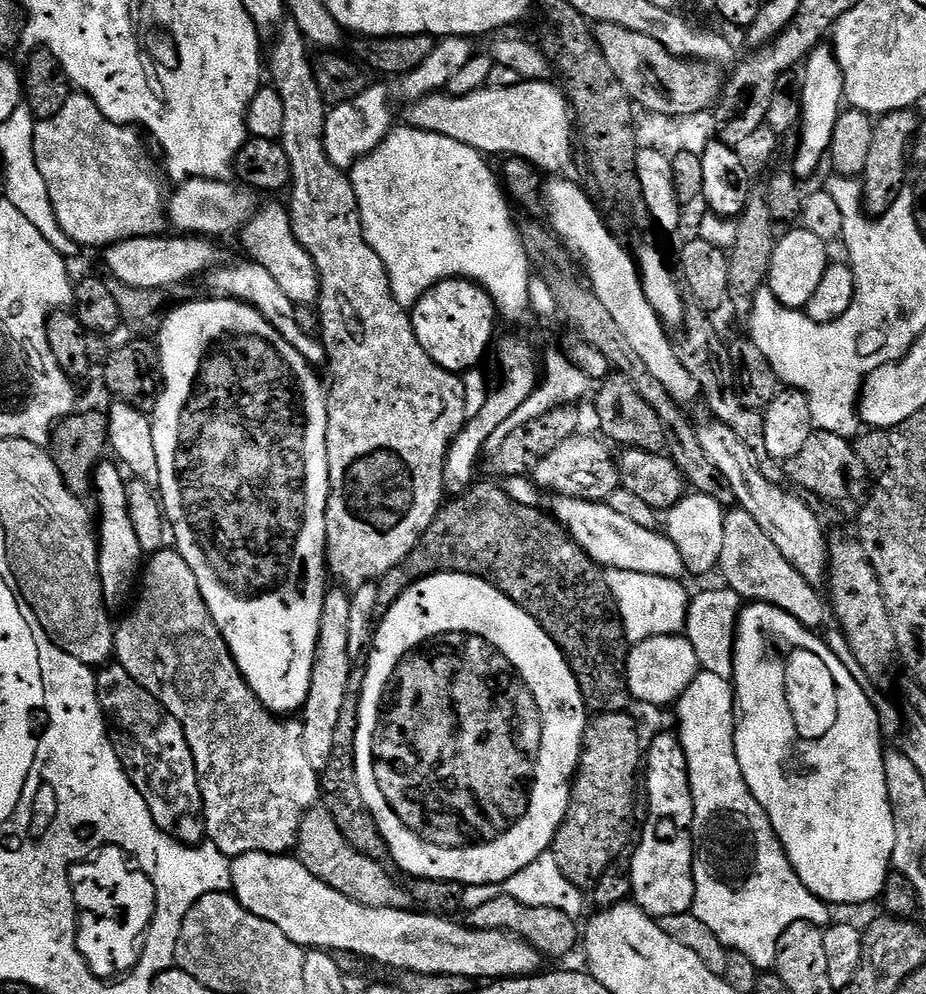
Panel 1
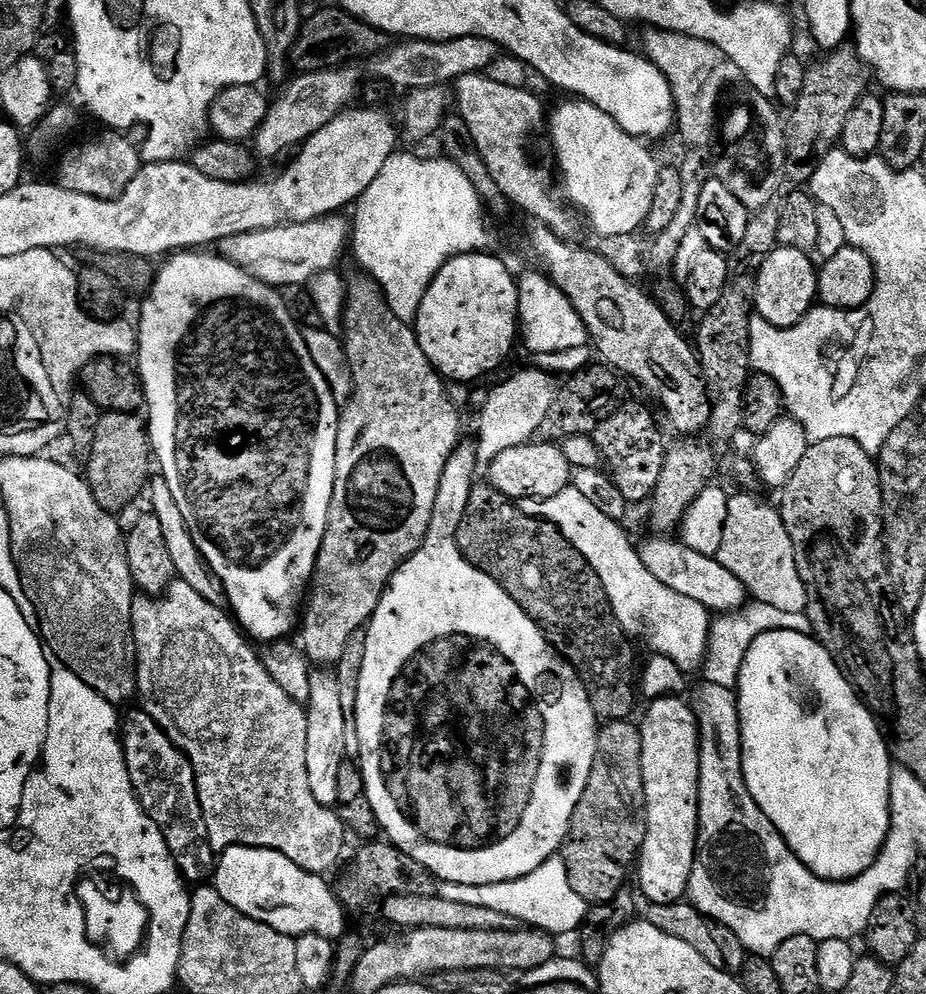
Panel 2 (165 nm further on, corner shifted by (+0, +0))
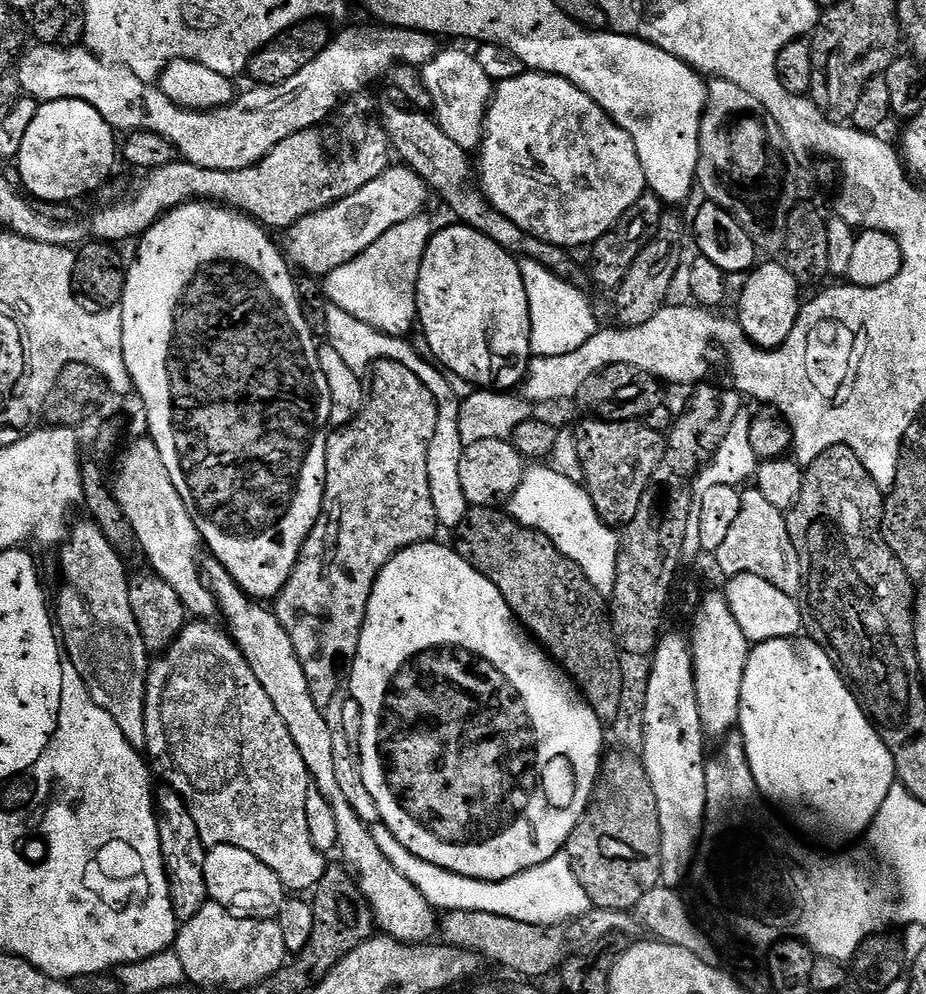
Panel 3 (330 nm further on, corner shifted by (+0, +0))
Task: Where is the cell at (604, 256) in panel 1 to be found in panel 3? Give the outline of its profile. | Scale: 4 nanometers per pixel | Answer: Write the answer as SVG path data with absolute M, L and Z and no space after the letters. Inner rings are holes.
M448 48L445 52L444 49L437 51L435 58L430 63L424 65L422 75L426 90L430 90L432 112L434 113L436 125L450 139L458 142L458 146L462 146L462 150L466 150L469 154L475 153L479 149L481 140L484 139L484 115L487 114L488 106L492 101L493 80L483 72L482 66L478 66L476 57L471 51L463 52L460 48Z

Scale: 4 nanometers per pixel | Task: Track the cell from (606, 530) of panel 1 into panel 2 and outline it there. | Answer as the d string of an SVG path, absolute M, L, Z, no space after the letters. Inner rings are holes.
M652 538L643 545L639 545L638 551L646 570L662 582L662 586L670 586L670 590L682 594L685 598L694 598L694 602L702 602L709 613L731 613L745 607L750 593L744 588L744 584L726 566L716 561L715 556L698 554L698 550L690 550L676 538Z

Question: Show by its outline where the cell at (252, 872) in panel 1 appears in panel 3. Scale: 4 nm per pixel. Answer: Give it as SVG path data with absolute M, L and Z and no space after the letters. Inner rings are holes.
M219 844L207 849L208 857L204 863L206 870L206 890L211 903L222 906L234 918L250 918L251 920L271 920L279 917L280 909L286 903L284 883L254 854L247 850L238 850L238 846Z

